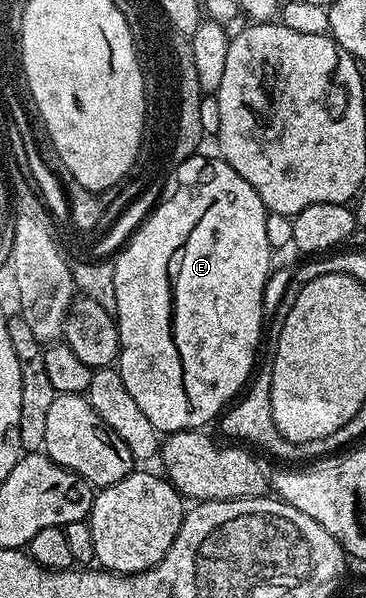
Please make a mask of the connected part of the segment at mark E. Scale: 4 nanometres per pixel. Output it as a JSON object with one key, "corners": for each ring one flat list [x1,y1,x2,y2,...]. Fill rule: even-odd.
{"corners":[[222,158,215,159,205,166,204,177,201,180,196,180,193,184,184,184,181,188,174,189,169,196,165,195,145,218,144,223,129,237,128,243,114,256,114,319,120,332,118,371,122,382,126,382,126,390,130,390,134,402,138,402,142,409,142,414,146,414,146,418,154,422,154,426,161,434,203,429,208,426,204,424,210,423,212,419,213,423,225,411,226,405,243,393,257,367,256,347,260,344,260,332,262,336,266,328,263,288,274,268,274,250,266,238,266,218,269,211,264,207,262,198,258,198,258,190,254,190,254,186,250,186,250,182,246,182,246,178,242,178,242,174,234,170,234,166,230,166]]}

